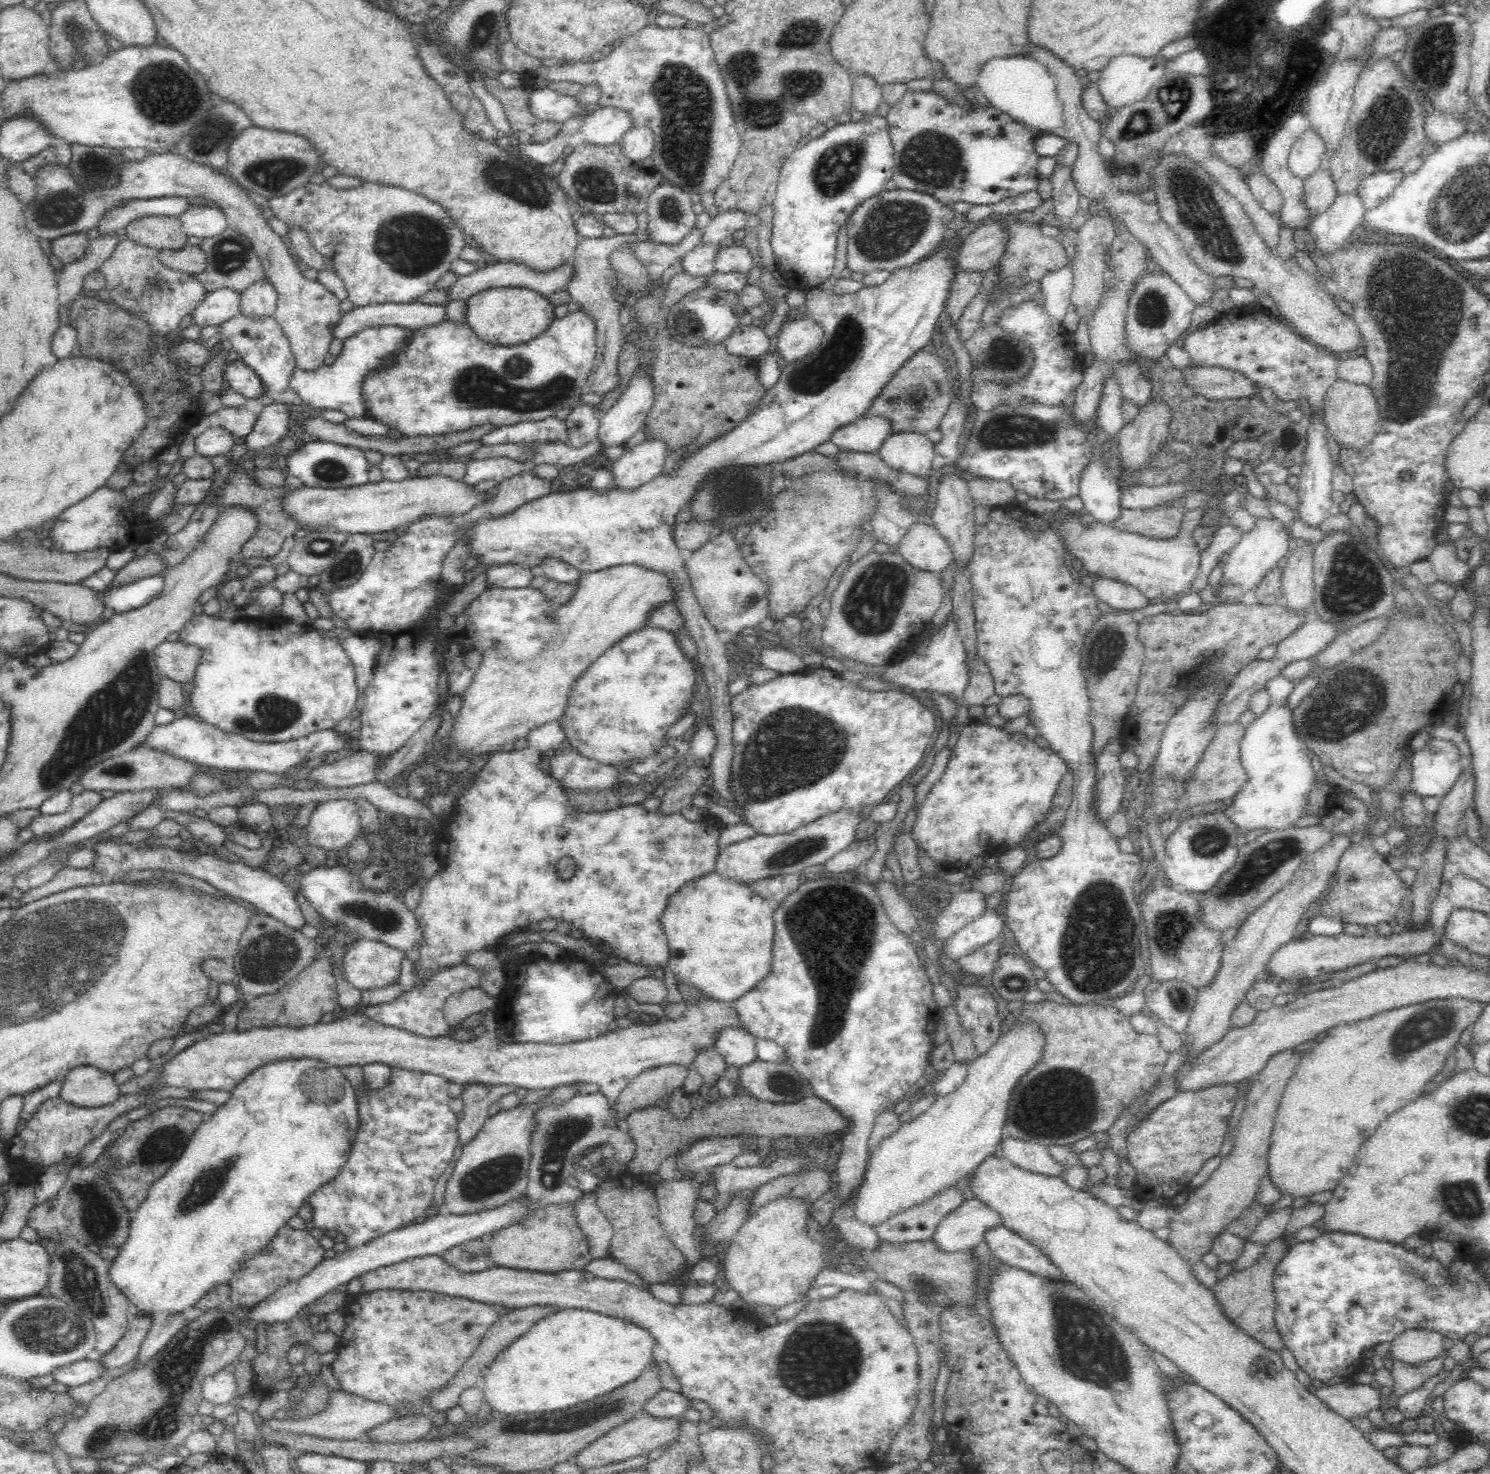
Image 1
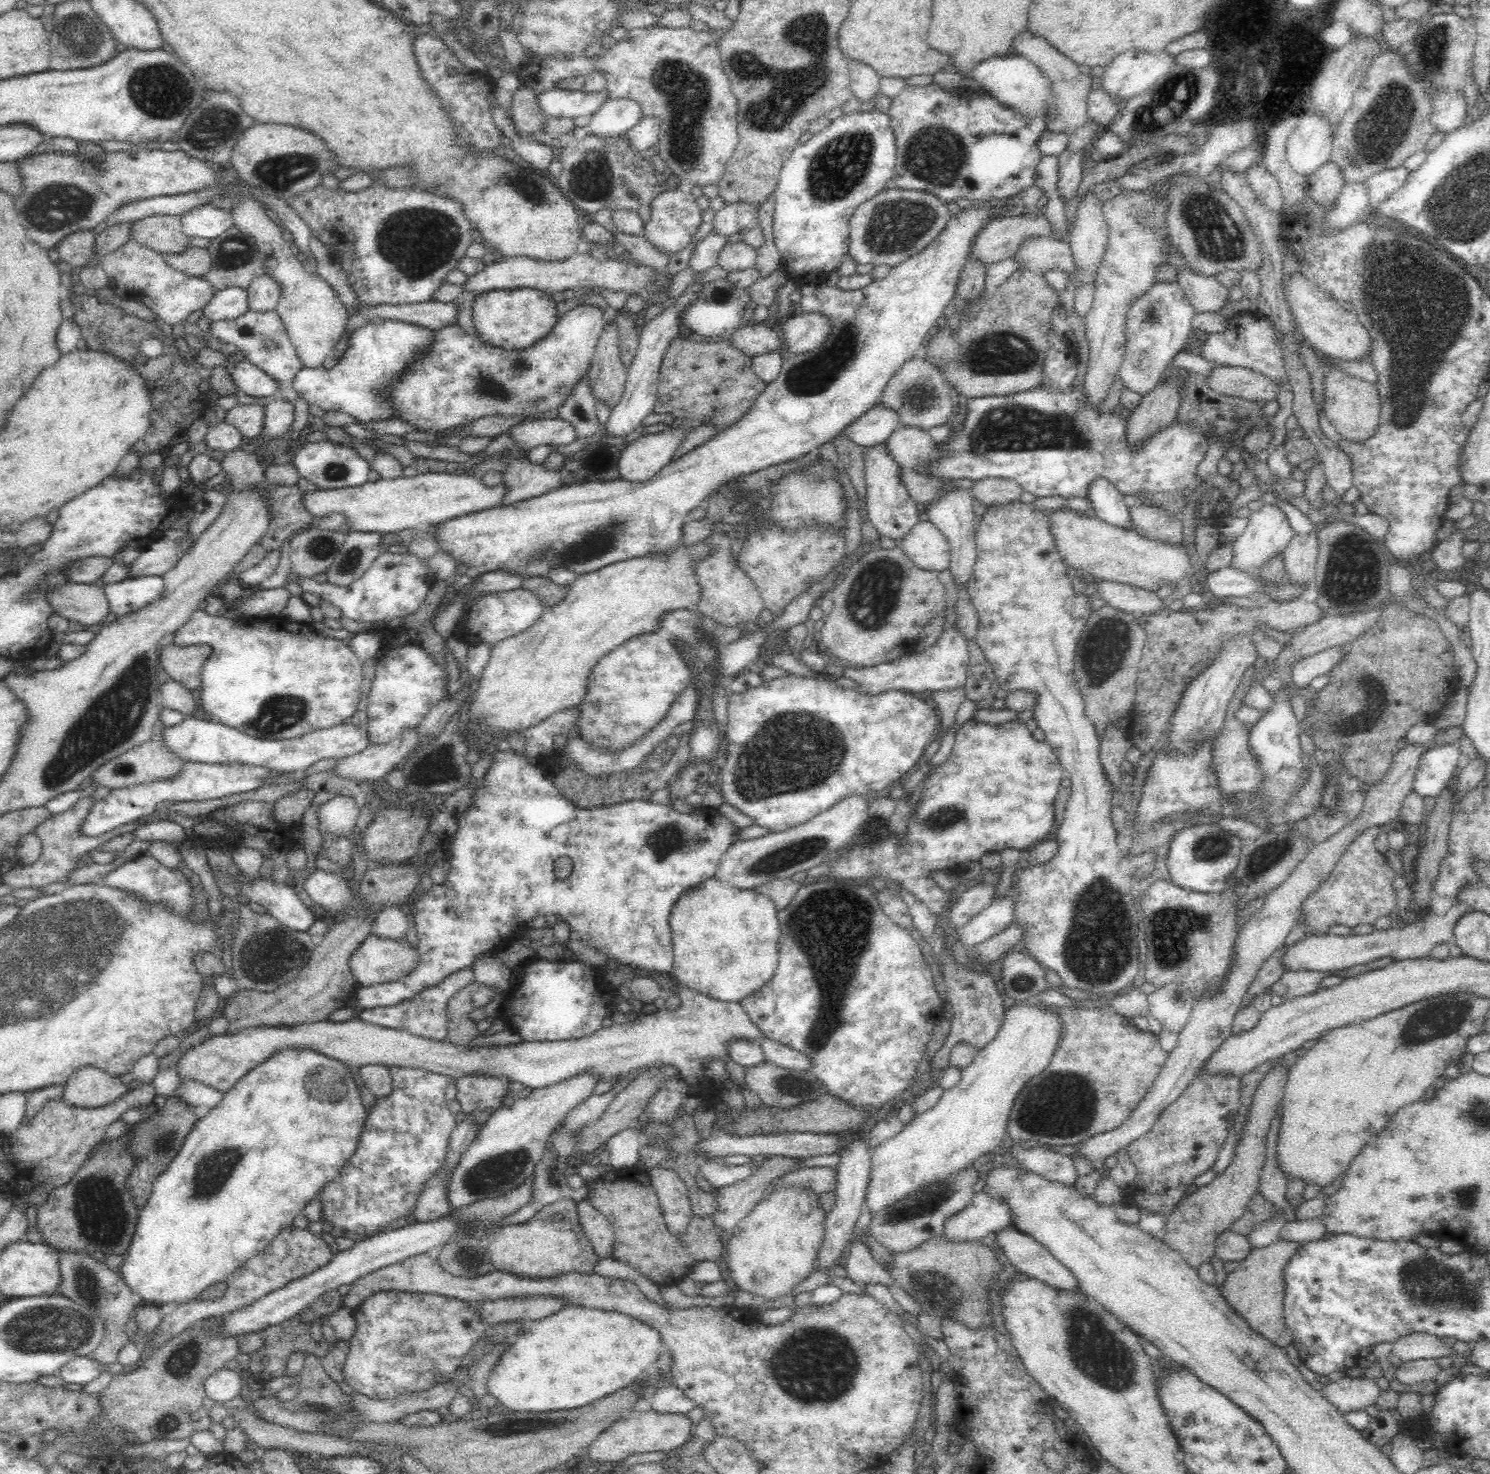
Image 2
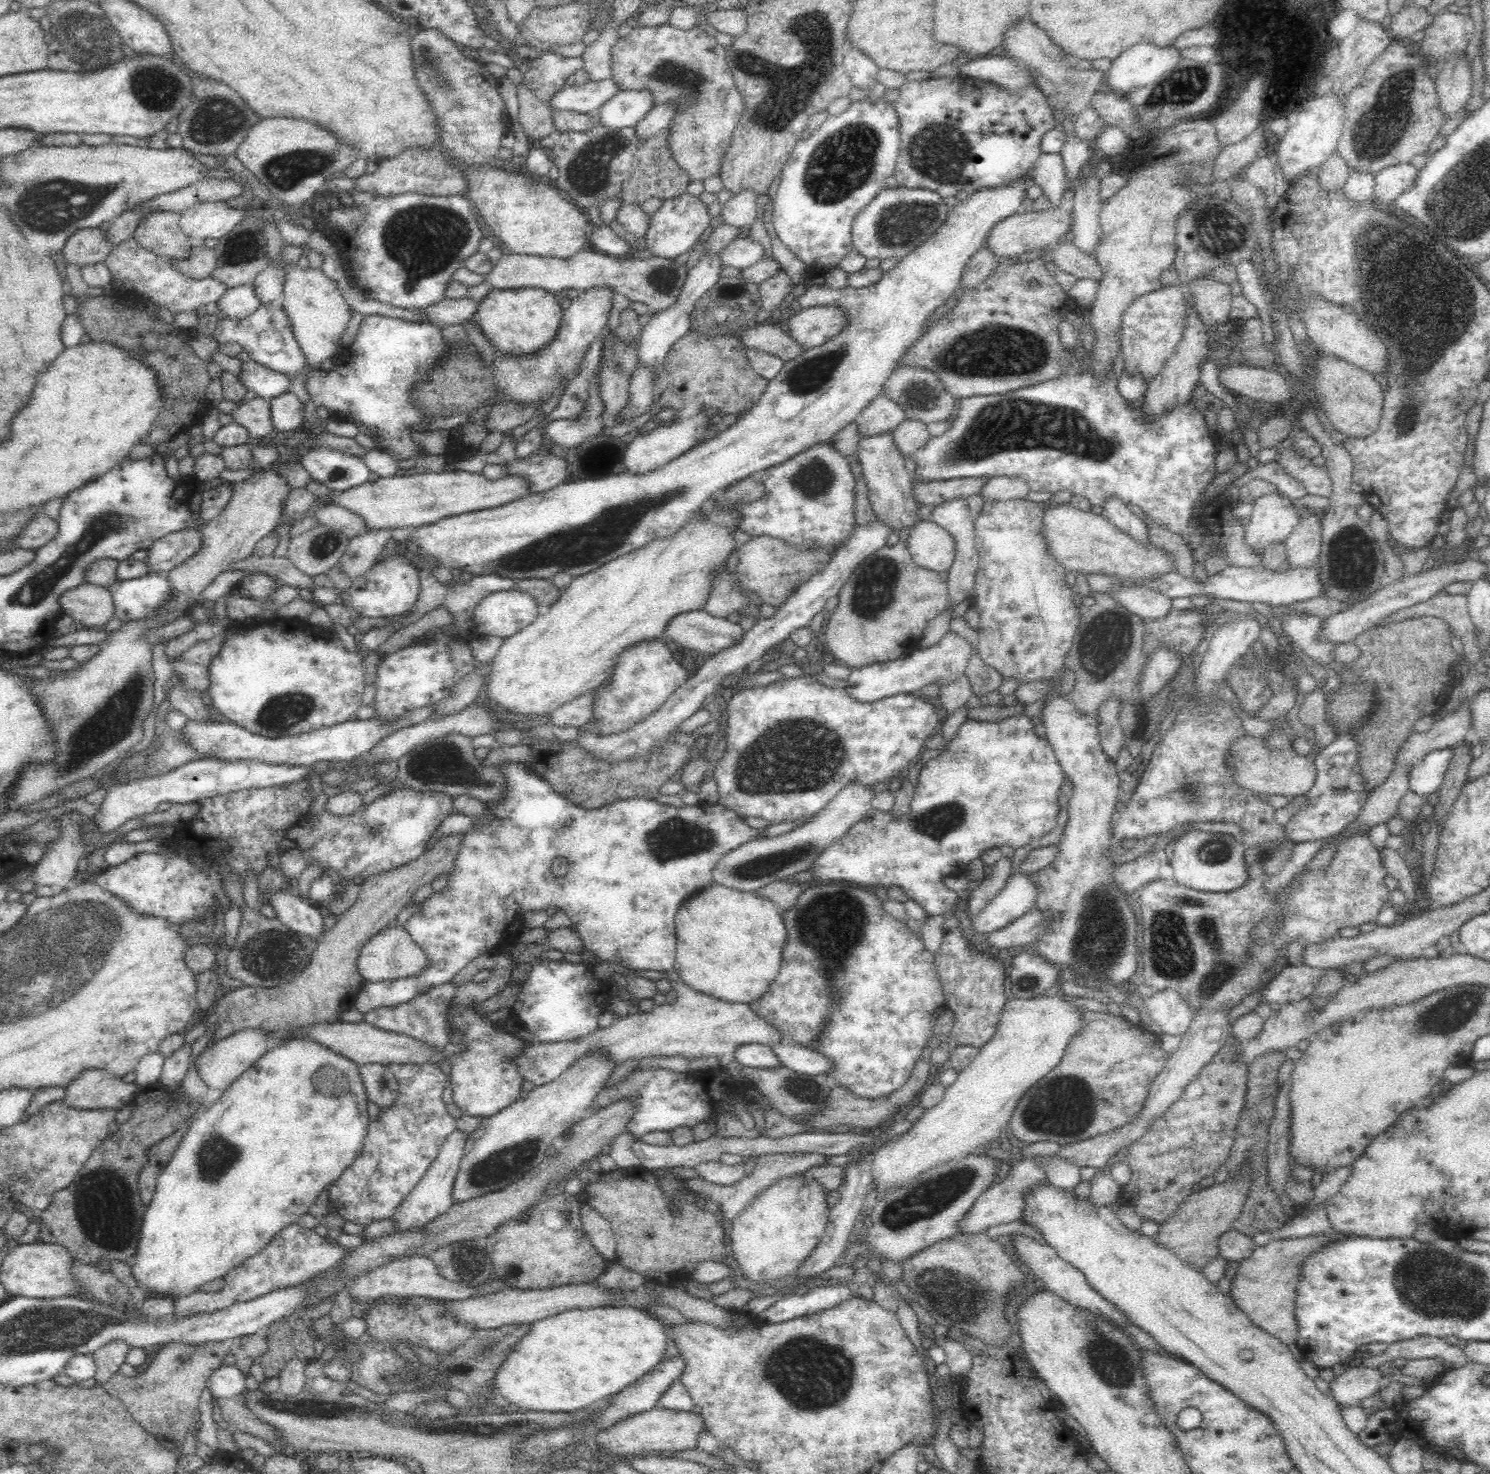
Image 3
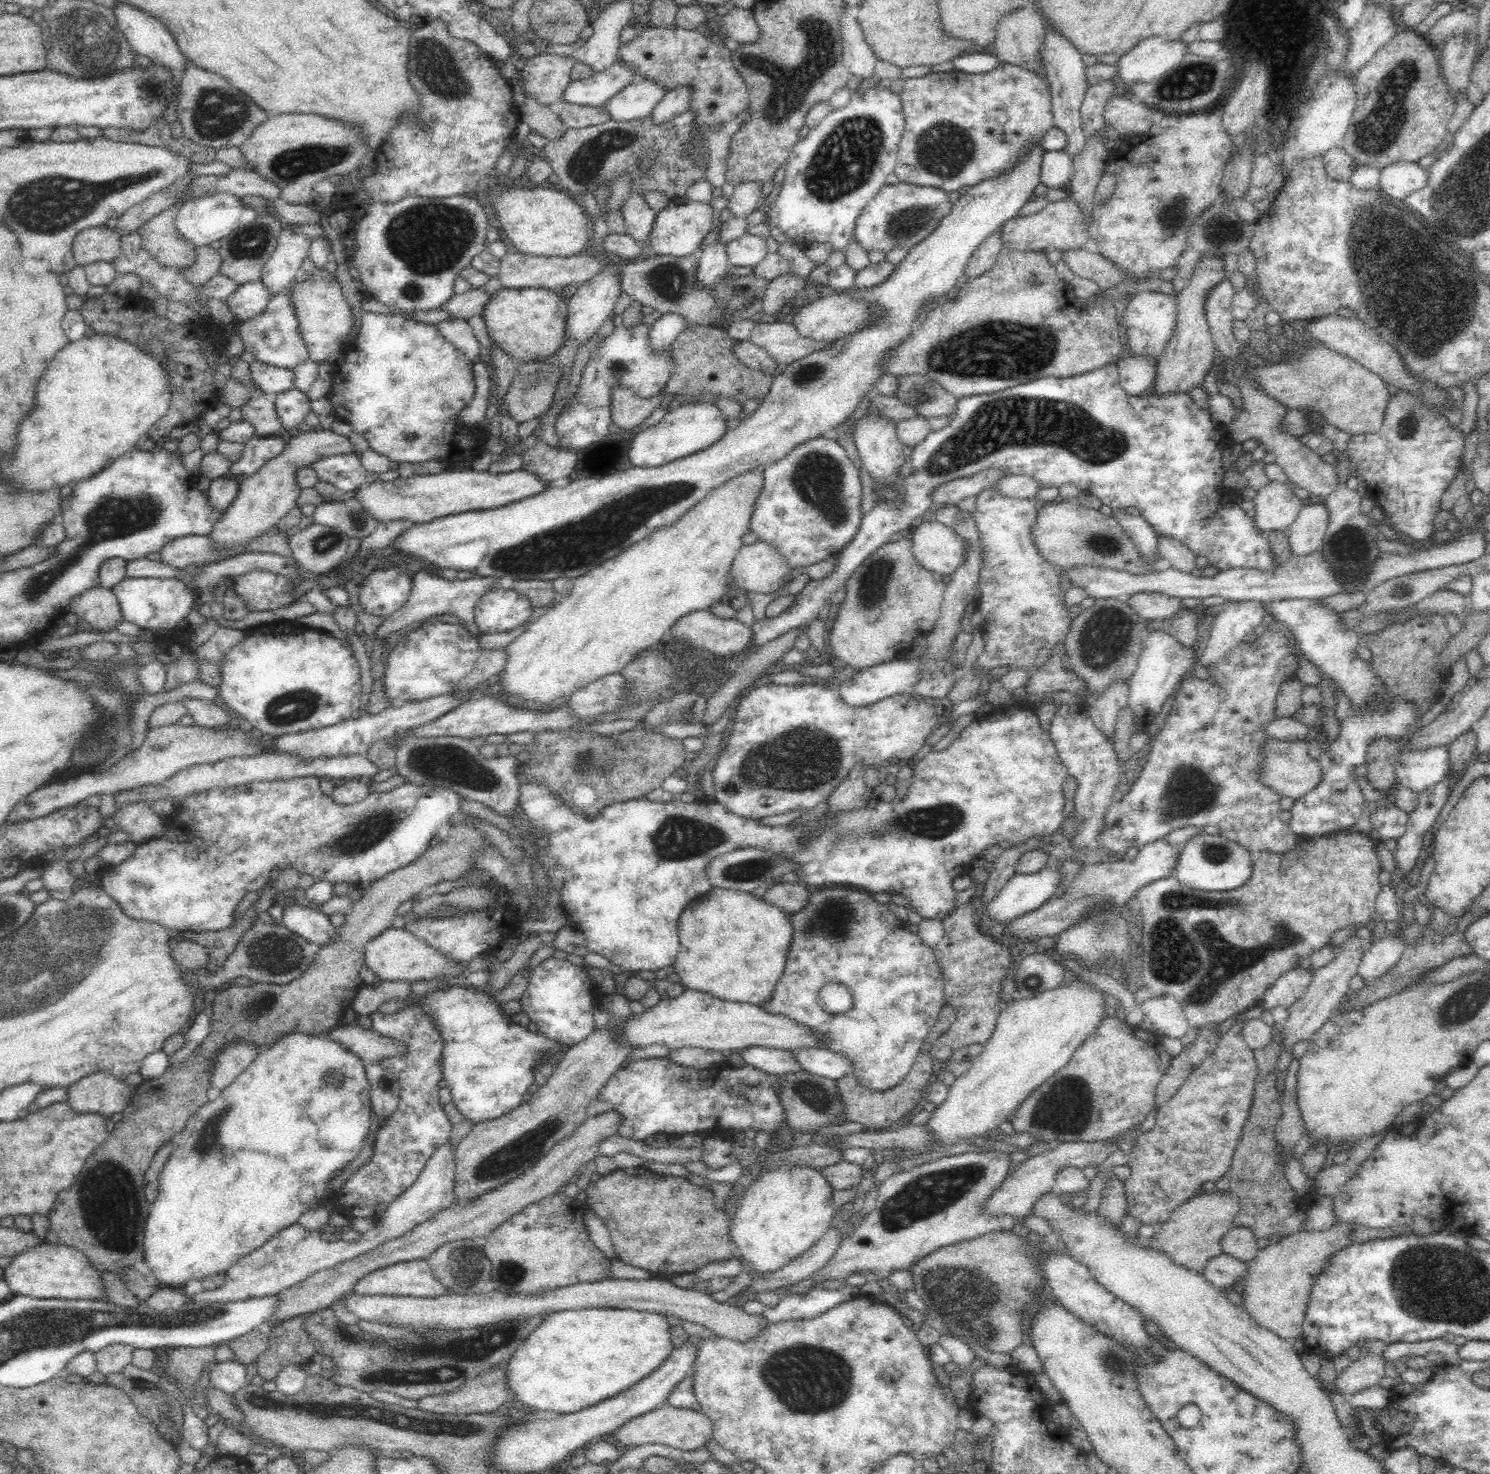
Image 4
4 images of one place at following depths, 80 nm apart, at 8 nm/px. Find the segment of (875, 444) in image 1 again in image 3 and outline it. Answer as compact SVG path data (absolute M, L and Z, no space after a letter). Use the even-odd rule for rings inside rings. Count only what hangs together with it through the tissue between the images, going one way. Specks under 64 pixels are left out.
M884 394L874 398L855 419L858 436L878 436L894 431L906 420L906 413Z

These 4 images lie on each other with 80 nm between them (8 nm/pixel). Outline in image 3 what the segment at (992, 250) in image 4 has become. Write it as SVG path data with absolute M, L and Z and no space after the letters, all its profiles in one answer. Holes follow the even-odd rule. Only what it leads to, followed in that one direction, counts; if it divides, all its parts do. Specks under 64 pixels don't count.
M987 246L980 247L967 261L958 291L978 286L980 282L984 282L990 276L996 266L998 266L998 261L995 259L994 253Z

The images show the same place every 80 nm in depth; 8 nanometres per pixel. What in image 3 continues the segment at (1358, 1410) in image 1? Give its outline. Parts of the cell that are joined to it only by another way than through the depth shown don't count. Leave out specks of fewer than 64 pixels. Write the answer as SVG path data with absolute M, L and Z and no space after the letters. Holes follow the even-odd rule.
M1368 1362L1349 1366L1346 1372L1330 1382L1330 1397L1343 1407L1358 1406L1362 1400L1380 1391L1382 1372Z

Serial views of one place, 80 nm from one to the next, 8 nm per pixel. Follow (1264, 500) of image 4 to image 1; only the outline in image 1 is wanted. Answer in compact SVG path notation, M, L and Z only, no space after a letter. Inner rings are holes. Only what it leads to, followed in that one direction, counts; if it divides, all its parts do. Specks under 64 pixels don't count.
M1271 513L1269 518L1256 518L1252 530L1248 534L1242 535L1240 542L1235 544L1226 556L1226 562L1221 566L1223 571L1223 584L1225 587L1212 590L1215 596L1222 600L1242 599L1249 590L1255 590L1256 586L1262 582L1262 578L1277 566L1279 560L1286 554L1289 542L1288 531L1284 529L1282 523L1274 518Z

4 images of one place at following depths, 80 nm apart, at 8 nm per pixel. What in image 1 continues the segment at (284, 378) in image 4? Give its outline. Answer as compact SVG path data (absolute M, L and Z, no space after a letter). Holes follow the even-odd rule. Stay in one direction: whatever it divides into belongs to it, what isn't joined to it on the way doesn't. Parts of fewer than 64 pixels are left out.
M242 360L227 365L224 381L230 385L229 390L242 394L246 399L258 399L266 392L262 380Z

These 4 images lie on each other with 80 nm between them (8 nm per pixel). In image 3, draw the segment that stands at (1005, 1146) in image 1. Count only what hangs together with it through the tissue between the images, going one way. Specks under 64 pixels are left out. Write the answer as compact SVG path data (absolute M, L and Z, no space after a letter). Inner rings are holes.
M1035 1157L1035 1160L1041 1160L1048 1182L1058 1189L1072 1191L1082 1181L1080 1167L1060 1157Z

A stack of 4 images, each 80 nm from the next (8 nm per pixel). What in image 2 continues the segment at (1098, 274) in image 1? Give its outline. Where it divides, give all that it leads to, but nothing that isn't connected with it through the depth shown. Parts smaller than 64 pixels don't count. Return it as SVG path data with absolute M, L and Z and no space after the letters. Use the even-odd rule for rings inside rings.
M1092 189L1089 193L1085 193L1083 201L1075 201L1071 214L1074 216L1074 224L1068 241L1071 245L1075 266L1073 278L1076 289L1074 292L1077 292L1084 286L1094 287L1095 276L1098 274L1098 268L1102 266L1104 250L1108 244L1108 223L1103 215L1103 203L1096 197L1096 193Z

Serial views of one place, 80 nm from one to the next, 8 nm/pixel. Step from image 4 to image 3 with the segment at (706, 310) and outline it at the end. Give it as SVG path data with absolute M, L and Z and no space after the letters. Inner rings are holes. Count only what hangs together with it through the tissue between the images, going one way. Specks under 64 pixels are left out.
M587 248L585 250L580 250L576 254L573 254L572 256L568 258L554 258L554 257L544 257L544 256L538 256L538 255L528 255L528 254L508 254L508 255L502 255L500 257L500 260L491 265L491 271L489 272L489 267L488 271L486 274L482 274L483 278L485 278L486 284L490 284L493 289L515 289L515 288L543 288L544 290L547 290L548 292L560 292L561 290L566 290L567 288L576 288L576 290L580 291L585 291L588 290L588 288L594 288L594 286L609 286L610 288L613 288L613 290L616 293L624 294L624 296L628 297L631 301L636 301L636 302L643 302L644 304L647 304L651 310L651 313L655 314L657 312L660 312L661 310L664 310L666 307L669 307L670 305L673 305L674 302L678 300L681 288L683 287L684 281L687 279L687 274L688 271L686 269L686 265L678 265L674 261L674 259L666 259L666 258L660 258L656 257L654 255L648 255L646 254L645 257L643 258L638 258L638 259L626 259L626 258L619 258L616 256L608 255L604 252L599 252L598 250L595 249L590 249Z

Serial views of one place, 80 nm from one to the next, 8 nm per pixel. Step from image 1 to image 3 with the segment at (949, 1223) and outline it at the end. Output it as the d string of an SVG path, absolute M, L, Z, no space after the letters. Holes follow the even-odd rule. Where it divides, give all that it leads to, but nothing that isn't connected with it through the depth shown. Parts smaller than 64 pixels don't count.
M1034 1157L1034 1160L1024 1158L1021 1161L1013 1161L1008 1176L1002 1182L994 1183L990 1188L982 1191L982 1194L976 1198L959 1224L961 1232L964 1235L976 1234L985 1232L992 1226L1018 1220L1024 1210L1027 1192L1038 1183L1048 1183L1046 1173L1041 1167L1041 1160L1035 1160Z

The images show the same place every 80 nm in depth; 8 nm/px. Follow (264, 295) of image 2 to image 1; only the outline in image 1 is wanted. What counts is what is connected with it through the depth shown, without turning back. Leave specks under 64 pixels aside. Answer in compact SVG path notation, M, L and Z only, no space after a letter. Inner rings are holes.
M258 280L241 292L239 314L256 318L256 316L273 316L277 305L275 286L268 280Z

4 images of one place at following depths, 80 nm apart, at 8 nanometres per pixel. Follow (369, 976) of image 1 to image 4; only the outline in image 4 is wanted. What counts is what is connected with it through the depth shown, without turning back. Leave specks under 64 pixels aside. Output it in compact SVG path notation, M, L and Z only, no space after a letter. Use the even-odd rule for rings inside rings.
M390 926L384 932L371 938L365 946L364 963L377 978L384 981L447 980L466 970L468 963L454 963L448 956L428 946L423 940L416 938L405 927Z

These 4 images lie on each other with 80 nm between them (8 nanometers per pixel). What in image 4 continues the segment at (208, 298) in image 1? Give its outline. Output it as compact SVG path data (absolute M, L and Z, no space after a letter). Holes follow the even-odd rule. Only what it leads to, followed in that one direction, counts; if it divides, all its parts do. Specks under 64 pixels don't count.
M260 279L240 285L224 300L229 310L242 321L260 314L266 308L267 302L274 296L263 286Z

